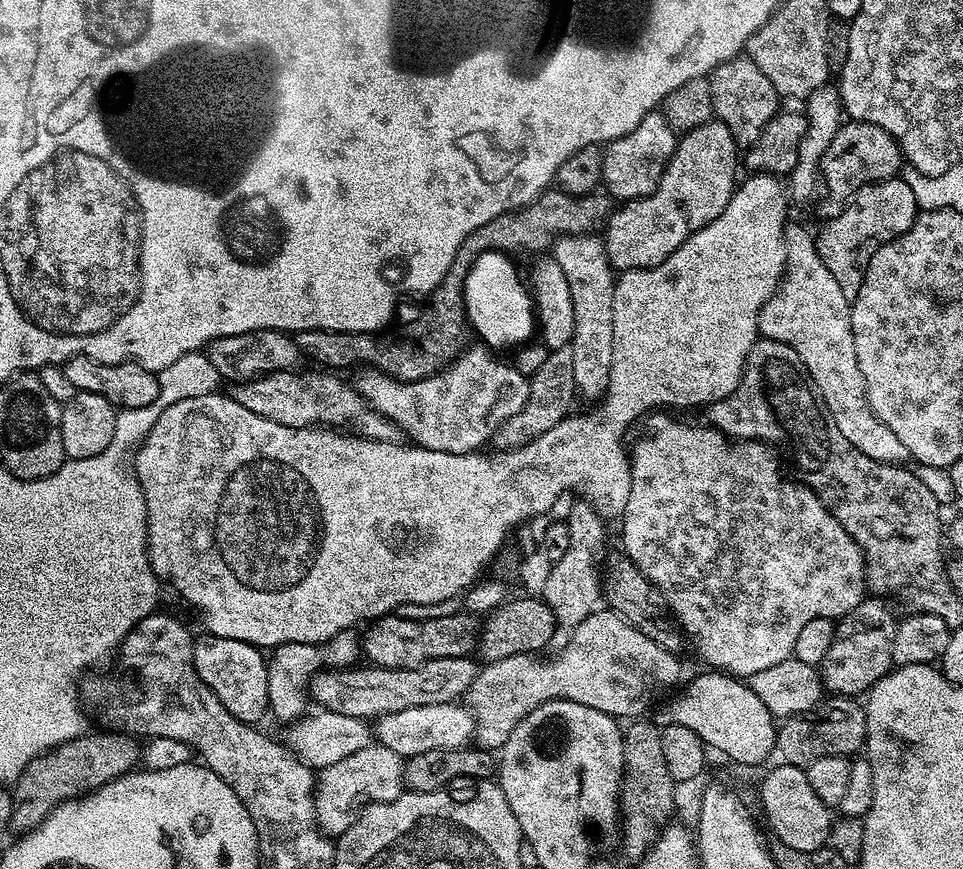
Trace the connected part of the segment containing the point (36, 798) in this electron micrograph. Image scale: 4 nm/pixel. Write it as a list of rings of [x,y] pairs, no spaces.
[[[120,730],[96,732],[74,738],[70,742],[51,748],[34,758],[17,778],[12,798],[10,828],[16,834],[31,832],[51,814],[58,805],[97,792],[111,780],[117,780],[137,767],[141,745],[131,735]]]

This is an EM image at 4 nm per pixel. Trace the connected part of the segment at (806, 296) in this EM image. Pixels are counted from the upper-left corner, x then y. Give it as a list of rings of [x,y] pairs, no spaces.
[[[792,222],[786,228],[786,243],[788,267],[784,279],[780,282],[780,287],[765,302],[759,316],[756,317],[759,335],[766,340],[782,342],[786,346],[790,346],[790,350],[794,350],[794,354],[798,354],[798,358],[806,366],[810,378],[818,386],[818,390],[830,410],[830,418],[834,418],[839,432],[846,437],[846,442],[850,442],[850,446],[862,450],[862,454],[866,454],[866,458],[874,458],[883,464],[903,465],[909,459],[906,446],[902,446],[902,441],[895,436],[894,430],[890,430],[876,417],[874,410],[870,410],[870,402],[864,396],[866,382],[862,378],[862,370],[858,370],[858,354],[854,354],[854,330],[850,326],[852,306],[846,298],[846,294],[842,294],[842,286],[838,286],[838,282],[830,274],[830,270],[826,270],[826,262],[822,262],[816,249],[816,236],[808,233],[802,225]]]

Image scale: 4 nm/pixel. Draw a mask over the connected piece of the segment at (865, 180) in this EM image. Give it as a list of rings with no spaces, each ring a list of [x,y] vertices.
[[[853,119],[841,123],[840,132],[830,142],[822,161],[822,180],[826,191],[823,193],[824,201],[823,196],[819,201],[821,214],[824,218],[837,216],[845,204],[856,195],[858,188],[878,180],[891,180],[901,168],[900,143],[886,130],[882,130],[882,126]]]

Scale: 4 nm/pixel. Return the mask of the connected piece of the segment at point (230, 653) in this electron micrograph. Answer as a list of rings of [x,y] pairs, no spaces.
[[[205,635],[205,640],[197,639],[194,644],[194,666],[214,690],[218,702],[230,710],[235,720],[253,726],[259,725],[263,716],[269,715],[267,700],[267,670],[268,662],[265,653],[255,644],[248,644],[245,640],[222,638],[221,636]]]

